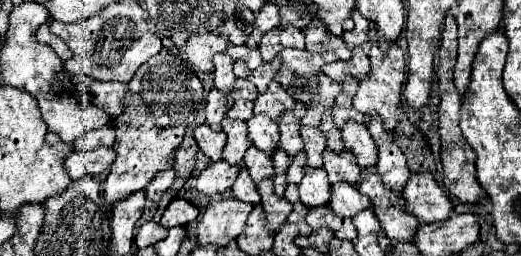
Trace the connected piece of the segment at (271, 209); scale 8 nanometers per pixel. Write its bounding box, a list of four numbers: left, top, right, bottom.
[257,178,293,234]

